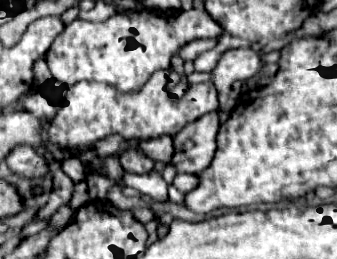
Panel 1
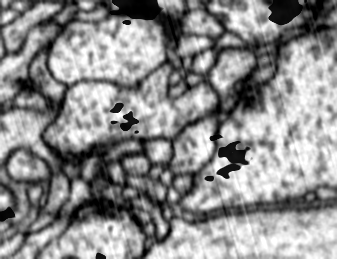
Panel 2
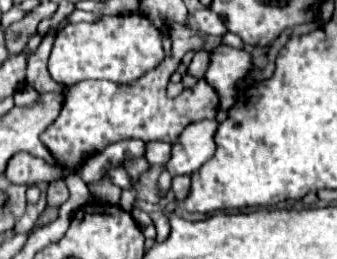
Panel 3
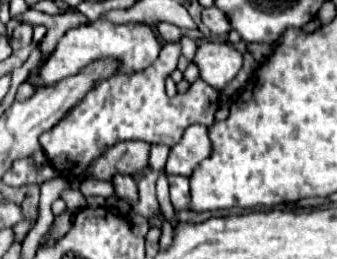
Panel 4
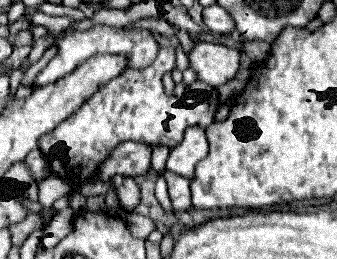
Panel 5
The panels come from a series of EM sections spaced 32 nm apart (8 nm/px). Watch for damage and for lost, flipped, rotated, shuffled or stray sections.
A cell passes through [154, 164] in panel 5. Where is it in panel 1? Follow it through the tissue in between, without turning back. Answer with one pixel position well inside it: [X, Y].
[161, 150]

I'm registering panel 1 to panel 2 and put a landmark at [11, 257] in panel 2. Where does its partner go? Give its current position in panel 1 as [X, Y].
[11, 257]

